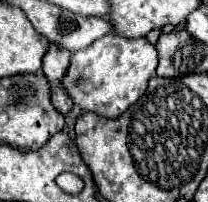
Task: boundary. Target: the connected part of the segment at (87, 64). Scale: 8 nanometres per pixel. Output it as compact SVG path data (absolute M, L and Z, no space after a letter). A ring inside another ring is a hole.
M106 34L94 44L72 54L70 66L62 78L62 88L84 112L94 112L104 118L118 118L128 110L148 88L148 80L154 76L158 64L156 46L146 38L122 38L118 34Z

